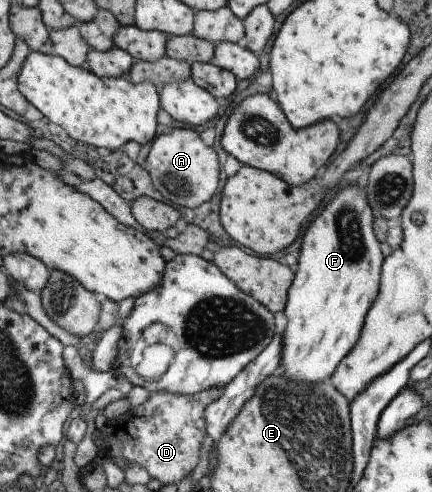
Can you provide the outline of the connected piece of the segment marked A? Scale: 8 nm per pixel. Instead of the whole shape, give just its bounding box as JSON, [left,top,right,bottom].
[146,127,221,208]

